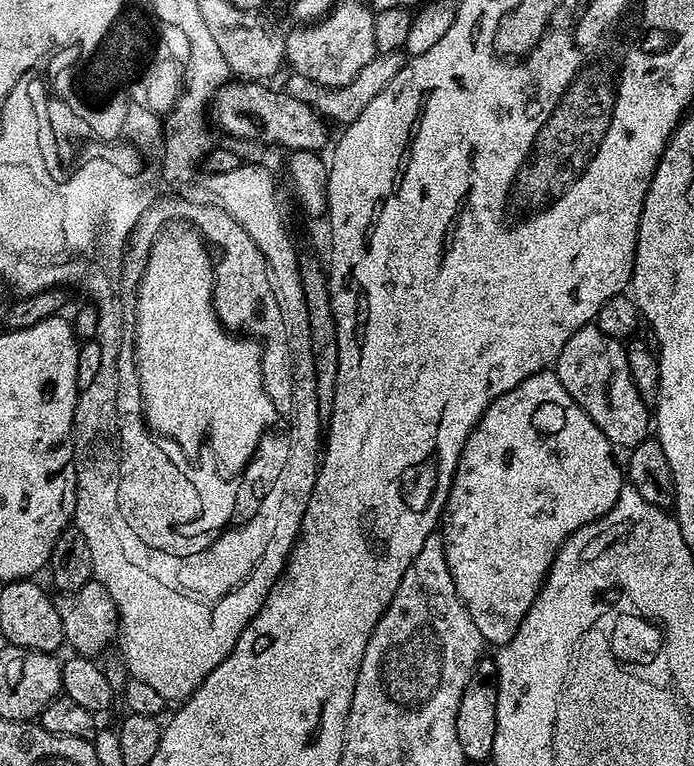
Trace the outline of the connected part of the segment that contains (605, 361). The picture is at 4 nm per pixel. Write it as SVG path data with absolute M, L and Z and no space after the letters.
M595 326L580 328L562 346L554 371L558 382L577 406L606 434L617 449L631 450L650 436L650 408L632 381L625 345L610 339Z

